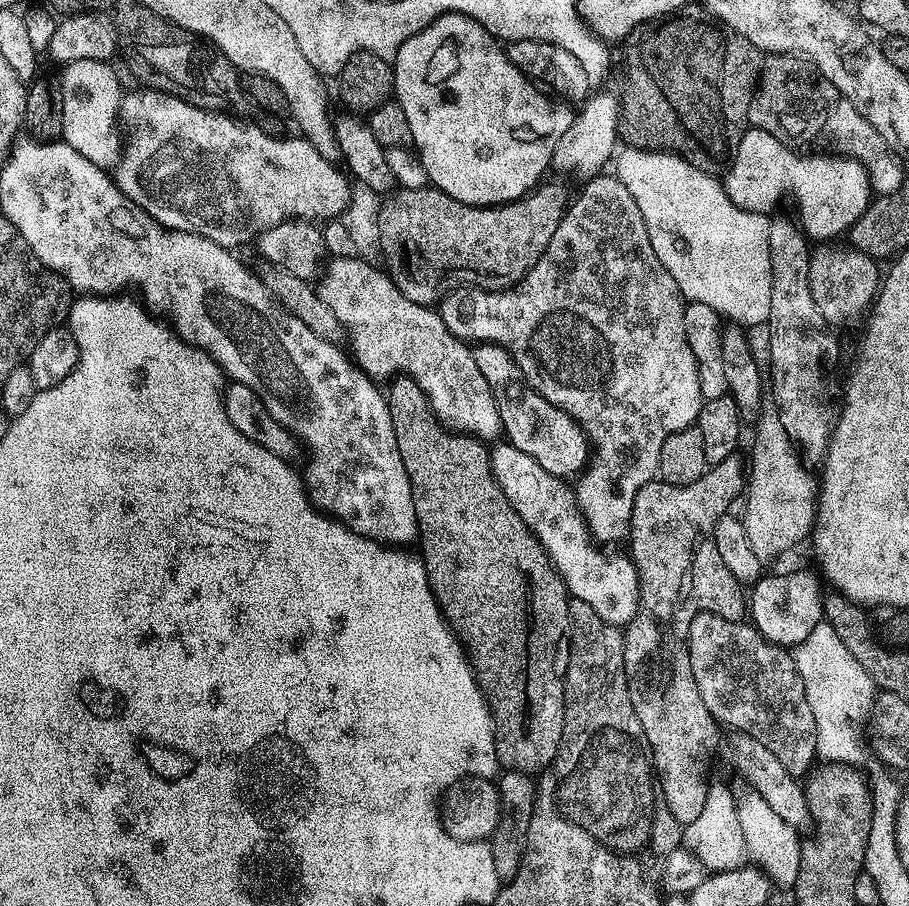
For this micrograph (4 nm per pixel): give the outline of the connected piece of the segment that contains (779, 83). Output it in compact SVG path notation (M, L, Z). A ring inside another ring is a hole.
M768 54L760 65L760 78L752 93L748 122L751 127L774 134L784 144L800 146L807 140L819 137L824 131L824 123L838 93L828 79L816 71L807 60L799 56Z

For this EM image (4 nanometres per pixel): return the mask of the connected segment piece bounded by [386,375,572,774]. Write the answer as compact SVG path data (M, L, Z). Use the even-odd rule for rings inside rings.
M399 375L388 386L389 388L386 388L388 409L394 422L394 438L398 438L398 454L402 454L402 466L406 466L406 474L410 478L414 510L416 511L418 545L420 544L421 550L424 551L422 559L428 575L428 585L432 587L436 605L440 607L444 621L456 633L456 639L460 641L467 655L468 663L472 666L472 672L476 675L476 681L480 684L480 690L492 710L492 722L496 730L496 758L499 767L509 772L543 773L544 769L551 766L553 758L558 754L564 725L564 675L568 669L568 650L572 631L572 619L568 609L570 599L568 588L565 586L563 578L556 573L552 559L544 552L544 547L537 542L535 534L528 529L526 522L522 522L522 518L518 518L518 514L514 510L514 506L510 506L506 494L502 494L492 473L489 445L485 441L476 439L475 436L445 428L439 418L432 413L430 402L416 380L410 379L409 376Z

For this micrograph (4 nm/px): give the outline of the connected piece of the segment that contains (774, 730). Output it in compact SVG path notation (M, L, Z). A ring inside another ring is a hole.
M713 612L698 613L690 631L696 639L694 671L706 710L717 722L728 722L731 729L761 740L792 776L803 777L818 753L814 714L806 702L795 655L787 647L772 644L751 623L727 620Z

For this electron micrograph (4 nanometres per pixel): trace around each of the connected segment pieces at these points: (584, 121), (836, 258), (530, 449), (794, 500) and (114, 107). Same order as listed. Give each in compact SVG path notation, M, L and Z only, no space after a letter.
M604 92L601 96L589 95L583 101L584 112L575 113L570 130L562 134L558 146L552 155L551 171L561 172L564 176L573 176L579 182L587 182L593 176L599 176L609 167L618 148L618 125L620 122L620 100Z
M824 242L813 247L810 258L810 294L814 294L814 302L818 302L822 318L833 326L844 324L855 316L863 317L876 299L882 283L882 268L877 261L856 248L839 248L836 244L839 243Z
M480 342L472 348L474 362L482 370L482 378L490 382L490 390L500 411L500 425L507 443L513 444L522 454L530 454L542 470L551 476L561 478L575 477L584 471L590 459L590 445L584 432L570 414L554 406L542 394L538 394L524 380L518 362L500 344Z
M776 406L761 407L756 422L756 445L752 448L750 475L746 480L748 513L743 513L742 519L754 554L758 554L760 560L771 562L783 552L790 551L795 544L809 539L816 522L818 484L800 461L798 445L786 430L780 409Z
M83 60L67 65L64 77L58 83L64 95L63 143L74 146L82 158L101 166L114 166L122 151L122 140L118 133L120 114L120 80L111 63L103 60Z

